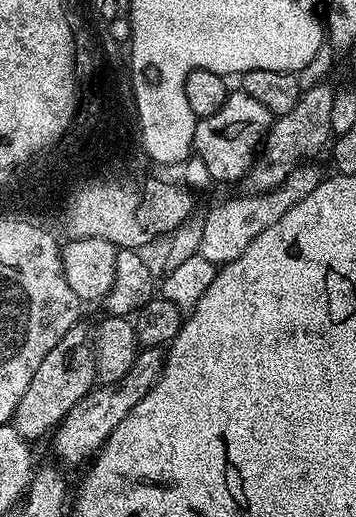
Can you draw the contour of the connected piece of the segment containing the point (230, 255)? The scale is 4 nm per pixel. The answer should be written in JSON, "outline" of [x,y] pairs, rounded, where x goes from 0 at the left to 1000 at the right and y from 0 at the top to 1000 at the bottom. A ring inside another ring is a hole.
{"outline":[[[868,311],[851,323],[831,323],[815,335],[815,342],[803,342],[803,350],[789,362],[770,369],[750,369],[742,377],[674,373],[666,385],[640,385],[632,393],[612,395],[567,426],[559,499],[573,499],[584,509],[626,513],[680,497],[680,489],[691,489],[702,466],[713,466],[713,458],[725,458],[725,451],[747,451],[747,443],[758,443],[758,435],[770,435],[789,420],[803,420],[812,404],[837,397],[837,389],[848,389],[848,381],[871,381],[871,373],[882,373],[882,366],[893,366],[904,333],[885,323],[888,319],[885,313]]]}

